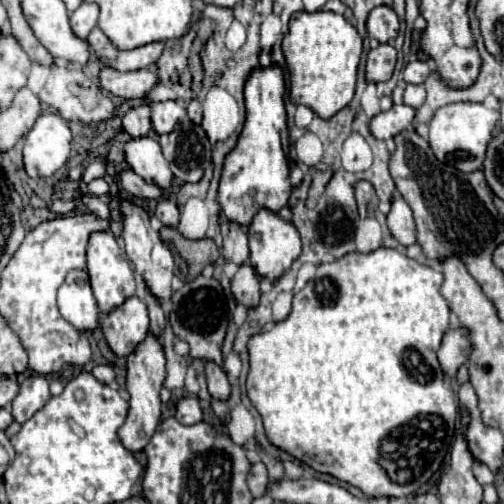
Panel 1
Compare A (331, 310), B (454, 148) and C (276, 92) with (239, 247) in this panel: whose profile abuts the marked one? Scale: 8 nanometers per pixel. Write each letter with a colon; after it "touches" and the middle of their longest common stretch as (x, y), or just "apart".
A: apart
B: apart
C: touches (237, 223)

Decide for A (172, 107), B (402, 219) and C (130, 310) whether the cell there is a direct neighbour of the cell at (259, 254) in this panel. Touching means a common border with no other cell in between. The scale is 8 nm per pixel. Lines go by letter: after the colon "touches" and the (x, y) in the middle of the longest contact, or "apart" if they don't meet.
A: apart
B: apart
C: apart

